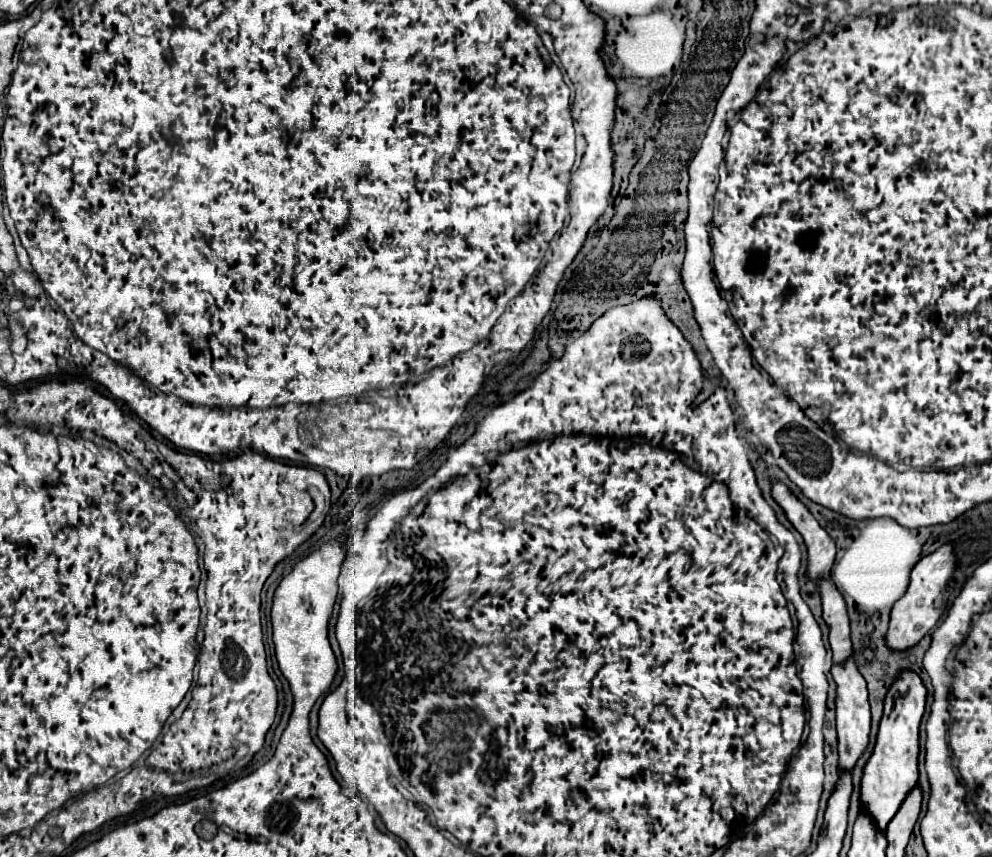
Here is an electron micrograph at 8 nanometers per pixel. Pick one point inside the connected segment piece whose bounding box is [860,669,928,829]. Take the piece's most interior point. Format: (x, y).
(892, 771)

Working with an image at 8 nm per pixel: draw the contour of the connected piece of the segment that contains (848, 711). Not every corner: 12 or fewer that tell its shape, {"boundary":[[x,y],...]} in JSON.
{"boundary":[[854,659],[832,665],[838,683],[838,769],[868,747],[870,705]]}

